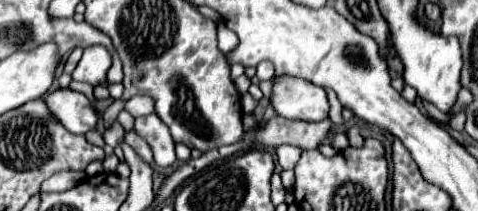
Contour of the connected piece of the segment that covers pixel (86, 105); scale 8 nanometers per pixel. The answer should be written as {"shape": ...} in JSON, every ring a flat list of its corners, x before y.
{"shape":[[63,88,51,92,45,102,51,114,57,116,59,122,63,122,63,126,73,134,87,134,97,128,97,112,85,94]]}

